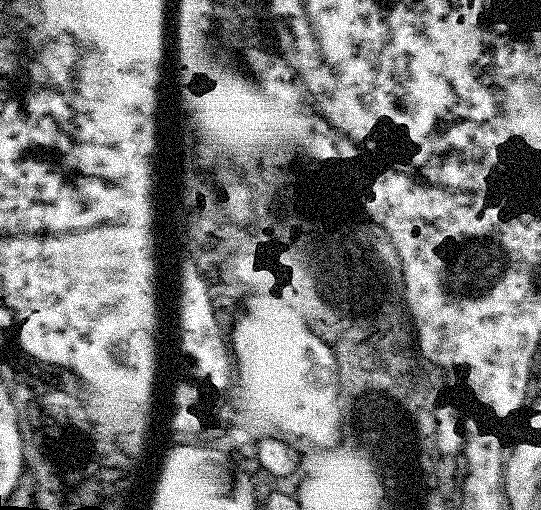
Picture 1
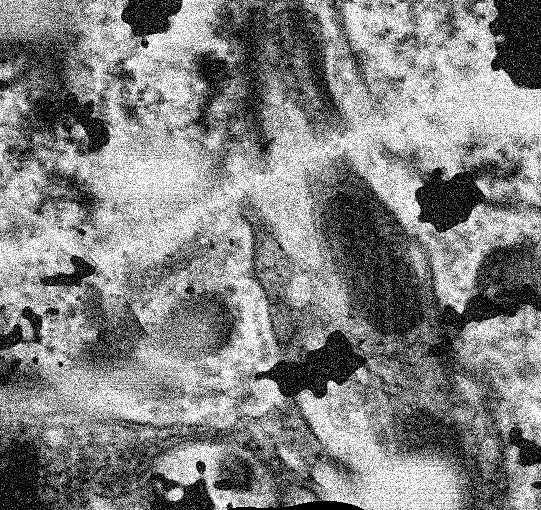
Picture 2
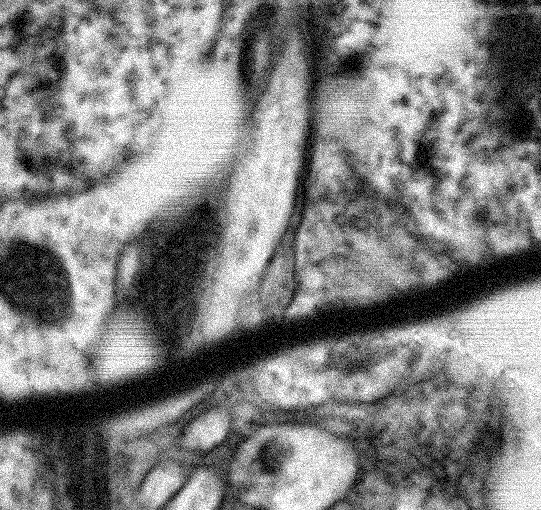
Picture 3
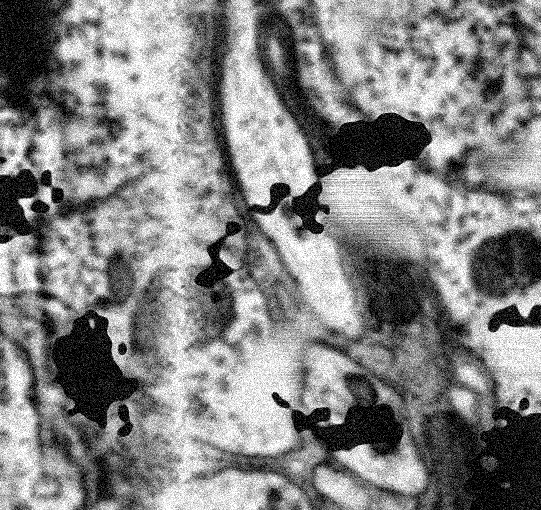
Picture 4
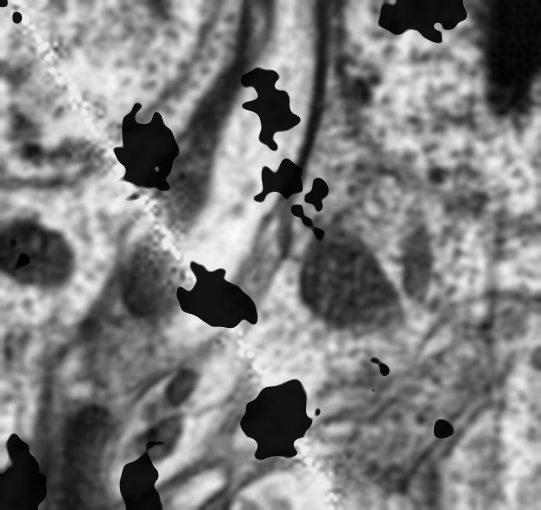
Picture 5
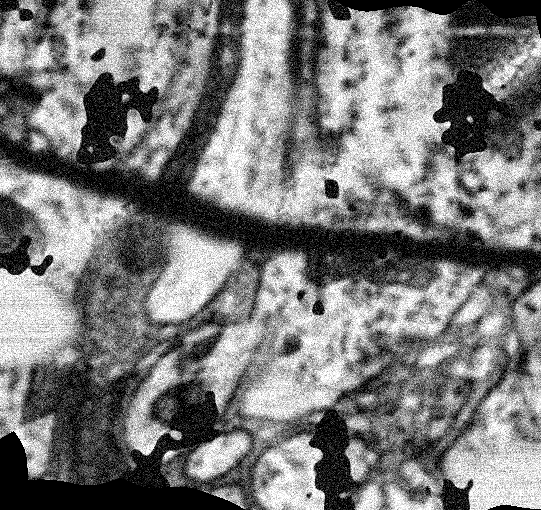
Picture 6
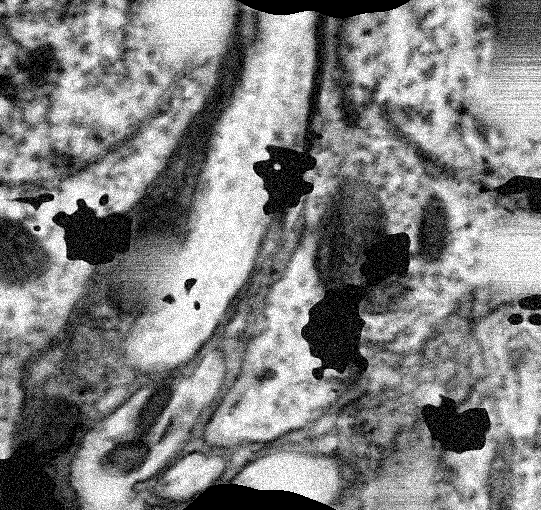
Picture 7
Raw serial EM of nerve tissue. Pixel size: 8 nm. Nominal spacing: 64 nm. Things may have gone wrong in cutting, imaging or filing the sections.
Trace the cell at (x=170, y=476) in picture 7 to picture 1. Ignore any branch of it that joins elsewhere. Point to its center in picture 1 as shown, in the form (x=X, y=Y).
(x=280, y=460)

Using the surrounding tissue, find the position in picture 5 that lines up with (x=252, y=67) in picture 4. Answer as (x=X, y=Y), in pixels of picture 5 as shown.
(x=284, y=46)

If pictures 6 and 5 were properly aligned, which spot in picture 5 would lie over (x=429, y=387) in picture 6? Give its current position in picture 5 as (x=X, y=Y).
(x=392, y=416)

